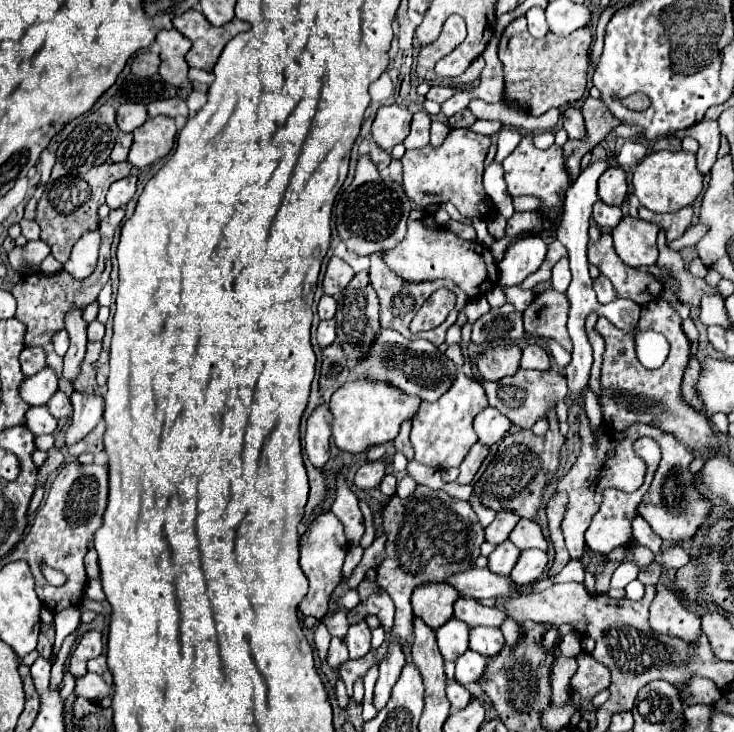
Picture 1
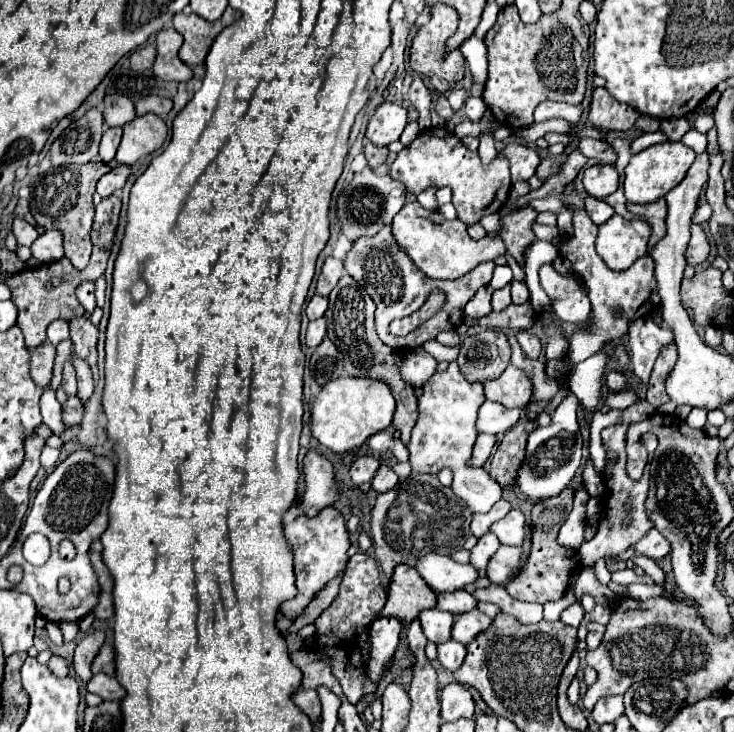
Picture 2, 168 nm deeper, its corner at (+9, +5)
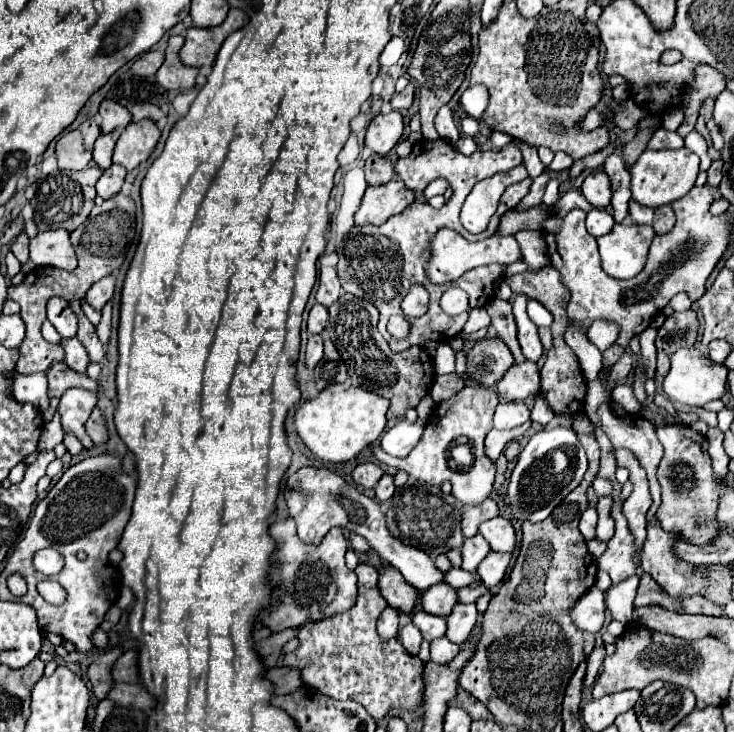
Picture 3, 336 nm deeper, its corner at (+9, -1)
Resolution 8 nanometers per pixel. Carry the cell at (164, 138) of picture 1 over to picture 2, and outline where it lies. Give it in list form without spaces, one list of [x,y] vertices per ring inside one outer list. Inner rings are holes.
[[[156,114],[136,116],[124,126],[124,136],[116,154],[118,164],[134,164],[142,156],[158,150],[166,140],[166,124]]]

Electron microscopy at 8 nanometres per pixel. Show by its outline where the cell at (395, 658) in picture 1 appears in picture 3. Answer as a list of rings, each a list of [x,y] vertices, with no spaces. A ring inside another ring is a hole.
[[[386,608],[380,618],[378,618],[378,634],[388,640],[398,634],[398,610],[396,608]]]

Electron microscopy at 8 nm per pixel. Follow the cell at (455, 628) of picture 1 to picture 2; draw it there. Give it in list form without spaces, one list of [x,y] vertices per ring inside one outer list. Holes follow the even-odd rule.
[[[432,608],[422,612],[420,616],[420,624],[424,630],[424,636],[434,642],[434,644],[442,644],[446,640],[452,638],[452,624],[454,624],[454,616],[450,612]]]

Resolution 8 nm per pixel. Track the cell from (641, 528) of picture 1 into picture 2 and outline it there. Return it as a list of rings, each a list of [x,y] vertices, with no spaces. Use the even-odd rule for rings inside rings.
[[[650,528],[646,532],[646,536],[642,536],[636,544],[632,544],[628,550],[618,554],[616,558],[626,562],[630,556],[634,554],[640,554],[640,556],[648,556],[648,558],[662,558],[670,552],[670,544],[666,542],[666,538],[656,530],[656,528]]]

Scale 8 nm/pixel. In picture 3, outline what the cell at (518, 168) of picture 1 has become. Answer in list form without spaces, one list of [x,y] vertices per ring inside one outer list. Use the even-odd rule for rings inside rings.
[[[520,164],[514,170],[510,170],[508,174],[498,174],[492,176],[492,180],[482,180],[478,182],[472,192],[468,194],[462,212],[460,212],[460,222],[462,226],[470,232],[470,234],[480,234],[486,230],[490,218],[496,212],[498,200],[502,196],[502,192],[514,184],[520,182],[528,176],[526,168]]]

